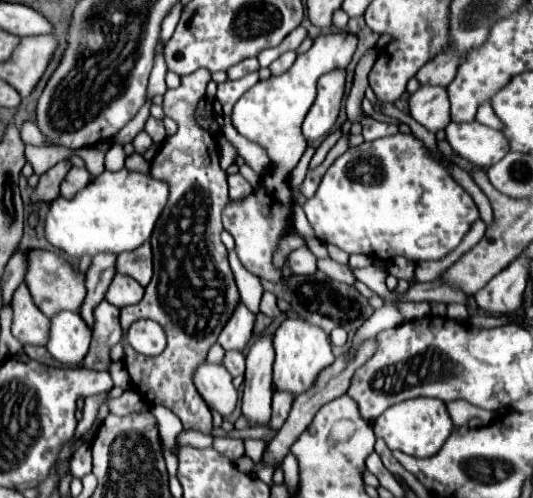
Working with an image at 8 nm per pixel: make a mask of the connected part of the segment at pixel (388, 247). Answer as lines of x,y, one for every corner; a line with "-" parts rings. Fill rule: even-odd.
394,134
372,140
370,144
348,148
324,174
318,192
304,204
304,212
324,244
334,244
348,254
378,256
388,262
404,256
410,262
438,260
452,252
470,226
480,218
472,196
450,176
446,162
430,152
422,140
412,134

